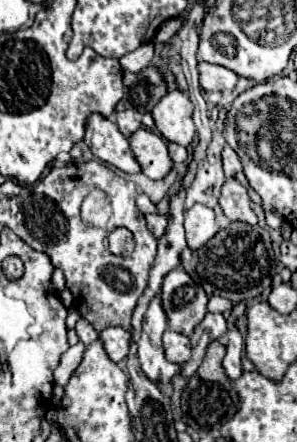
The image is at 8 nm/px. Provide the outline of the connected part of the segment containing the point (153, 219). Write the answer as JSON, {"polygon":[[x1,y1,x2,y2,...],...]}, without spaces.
{"polygon":[[149,214,149,216,147,216,147,228,151,230,151,234,153,234,155,238,161,238,161,236,163,236,165,224,167,224,167,218,161,216,161,214]]}

